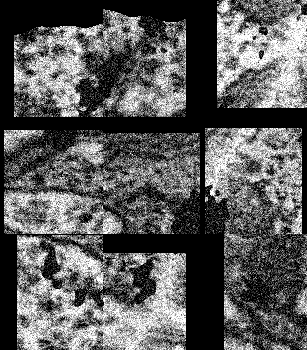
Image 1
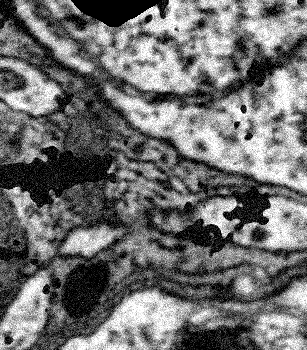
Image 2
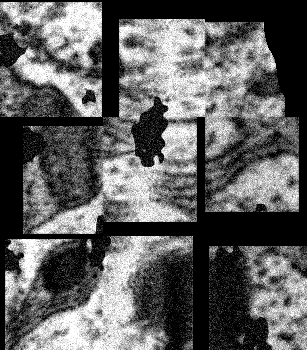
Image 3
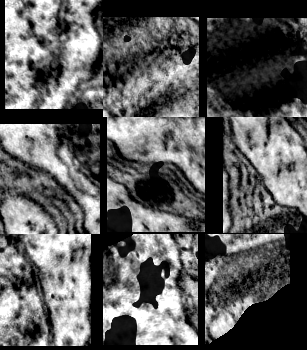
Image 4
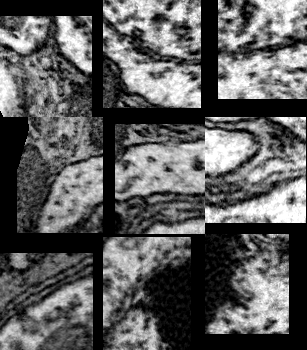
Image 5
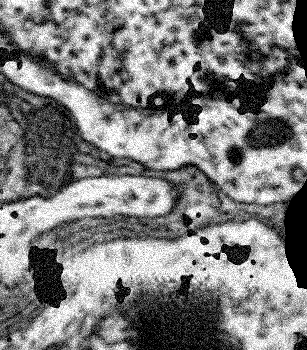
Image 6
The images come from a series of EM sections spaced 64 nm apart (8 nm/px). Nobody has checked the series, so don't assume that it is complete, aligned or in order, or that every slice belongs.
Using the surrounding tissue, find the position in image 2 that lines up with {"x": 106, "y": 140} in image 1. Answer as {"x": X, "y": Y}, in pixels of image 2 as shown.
{"x": 217, "y": 303}

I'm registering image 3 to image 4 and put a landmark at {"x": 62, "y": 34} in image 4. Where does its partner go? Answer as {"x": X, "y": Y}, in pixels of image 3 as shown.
{"x": 46, "y": 62}

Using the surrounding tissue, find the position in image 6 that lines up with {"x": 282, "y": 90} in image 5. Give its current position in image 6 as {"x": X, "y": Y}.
{"x": 202, "y": 144}

